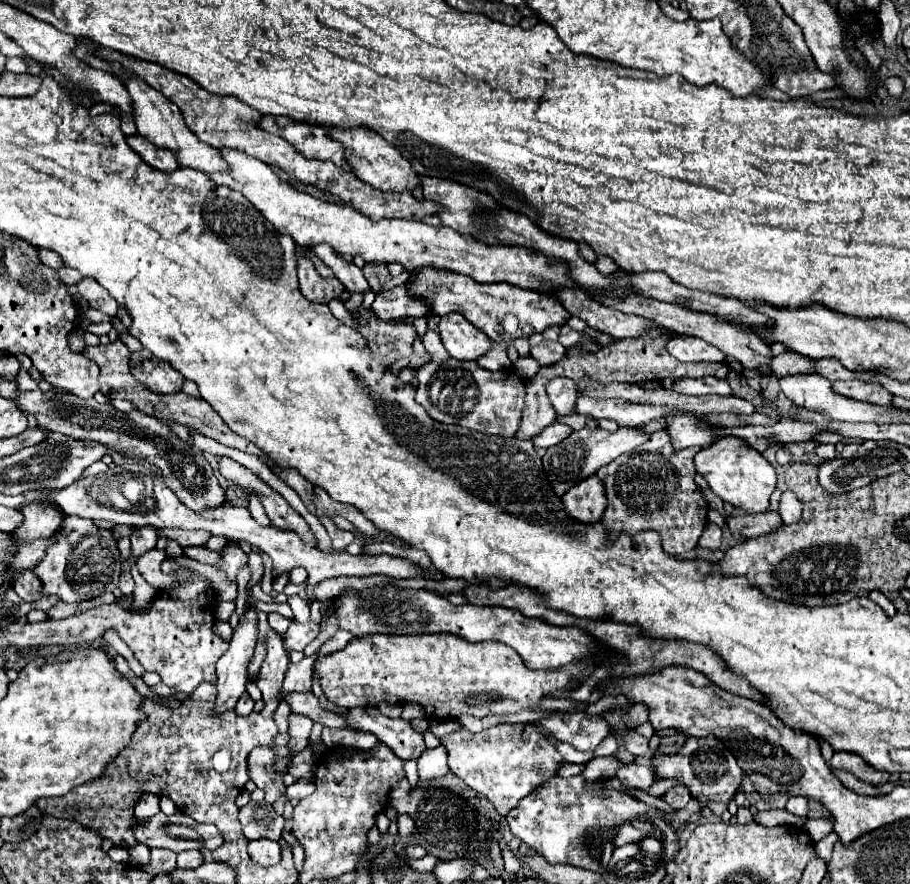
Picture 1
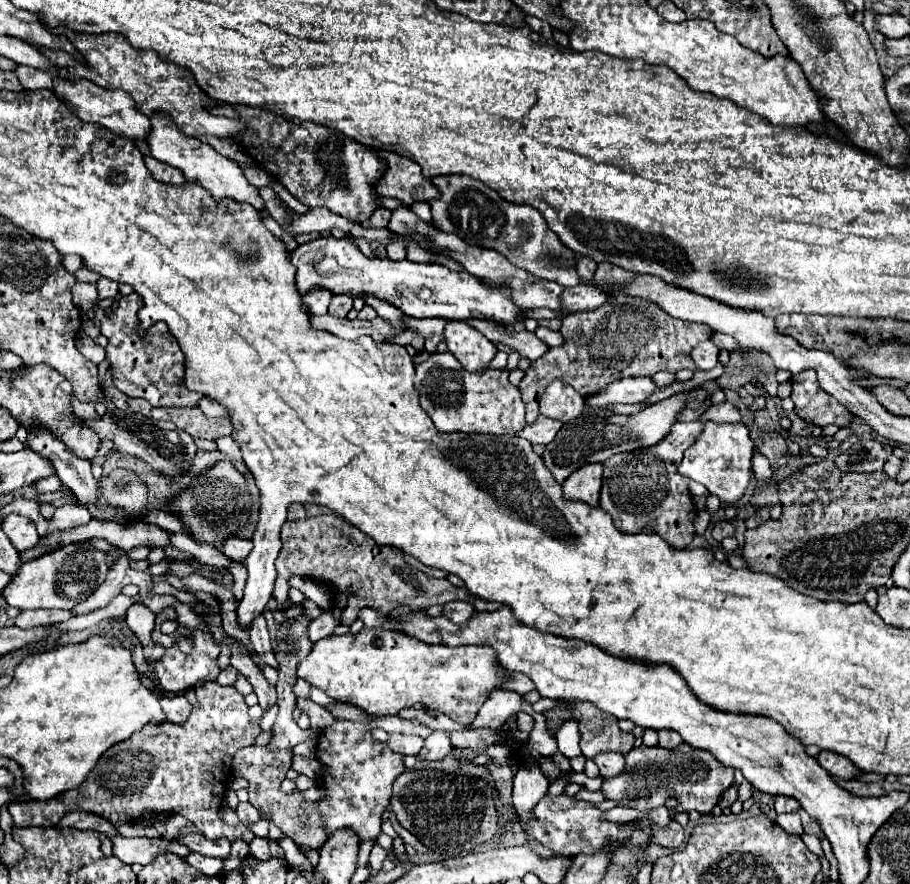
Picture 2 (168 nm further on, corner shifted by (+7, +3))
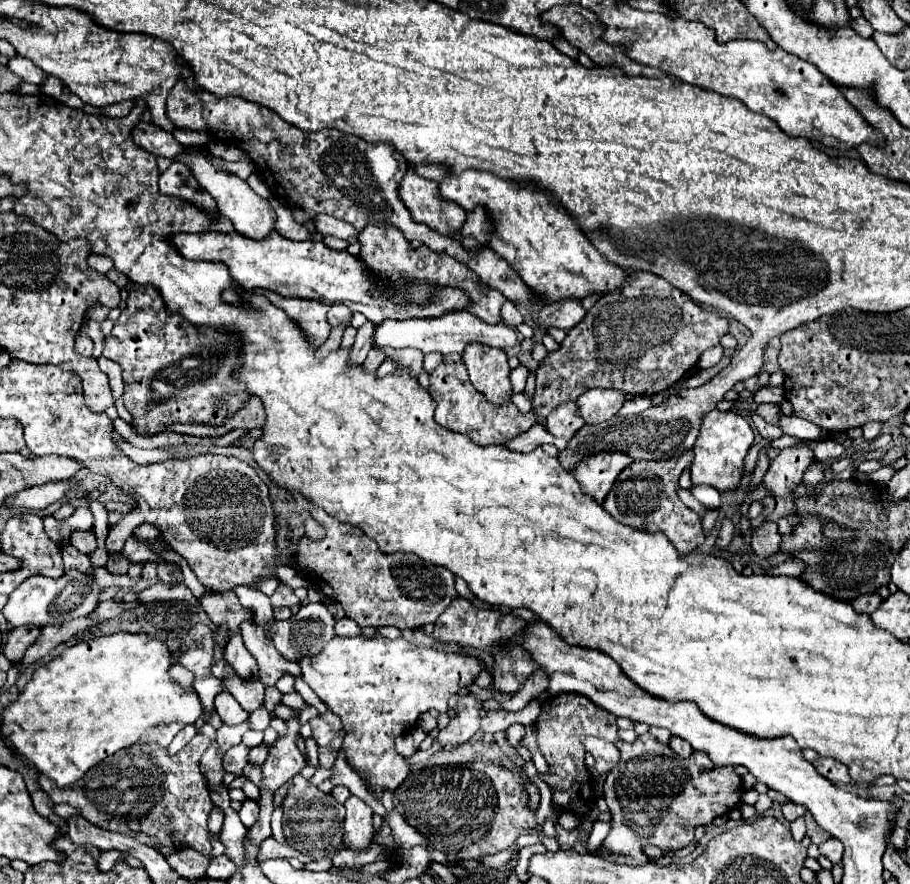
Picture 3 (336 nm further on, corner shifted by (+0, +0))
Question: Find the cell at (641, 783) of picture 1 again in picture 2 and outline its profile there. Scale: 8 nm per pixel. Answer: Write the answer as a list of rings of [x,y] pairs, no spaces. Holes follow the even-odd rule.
[[[604,752],[604,754],[598,754],[594,760],[596,760],[596,764],[600,768],[600,776],[604,780],[614,778],[614,776],[618,776],[618,774],[624,772],[624,756],[622,754]]]

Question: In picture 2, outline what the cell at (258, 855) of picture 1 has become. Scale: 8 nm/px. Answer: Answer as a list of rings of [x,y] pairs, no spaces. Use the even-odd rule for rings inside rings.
[[[254,838],[250,842],[250,854],[258,860],[268,860],[270,858],[270,846],[268,846],[268,838]]]

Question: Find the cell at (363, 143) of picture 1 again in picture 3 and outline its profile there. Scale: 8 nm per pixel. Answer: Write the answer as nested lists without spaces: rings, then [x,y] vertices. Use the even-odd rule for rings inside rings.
[[[409,169],[401,183],[399,195],[405,207],[409,209],[413,221],[431,227],[435,233],[443,237],[459,235],[461,239],[461,229],[467,213],[459,205],[445,201],[439,195],[435,181],[423,179],[415,175],[413,169]]]

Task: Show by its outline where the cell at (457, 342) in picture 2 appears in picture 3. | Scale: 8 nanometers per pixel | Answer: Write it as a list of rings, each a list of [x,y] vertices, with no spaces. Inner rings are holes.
[[[469,345],[463,351],[463,363],[469,371],[469,379],[477,391],[481,391],[491,403],[503,405],[511,401],[509,365],[503,349],[485,345]]]

